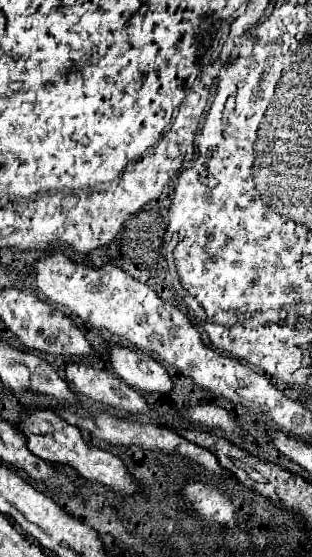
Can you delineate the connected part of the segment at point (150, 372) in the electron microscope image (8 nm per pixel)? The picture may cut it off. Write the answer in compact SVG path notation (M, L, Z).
M110 343L108 347L108 355L120 379L124 379L136 391L144 391L160 397L170 395L174 383L166 373L166 369L158 361L154 361L150 355L144 355L114 343Z

